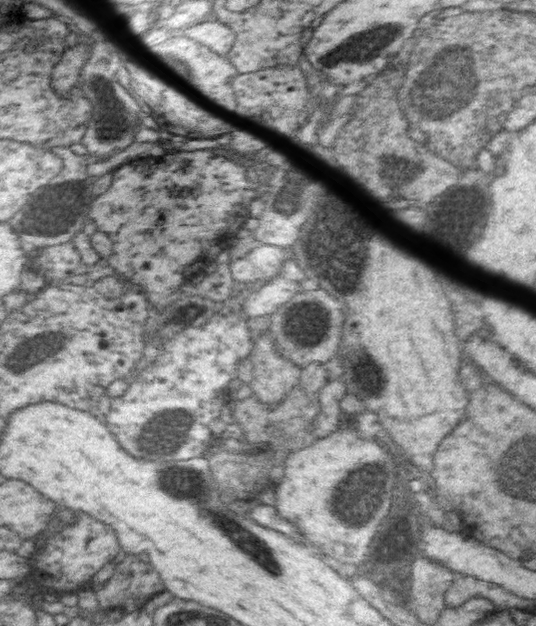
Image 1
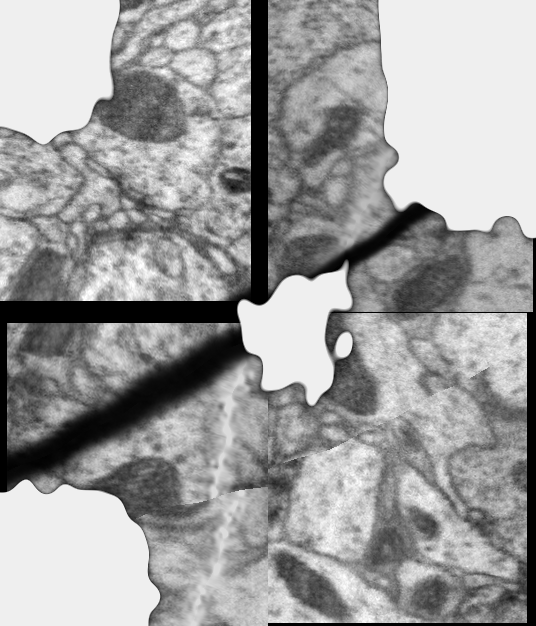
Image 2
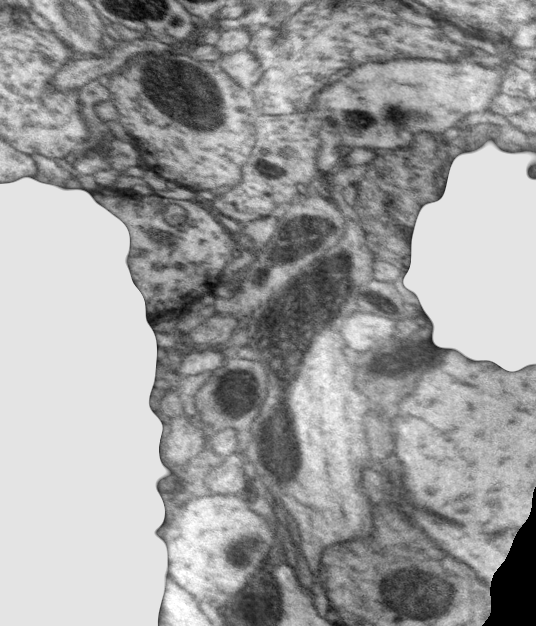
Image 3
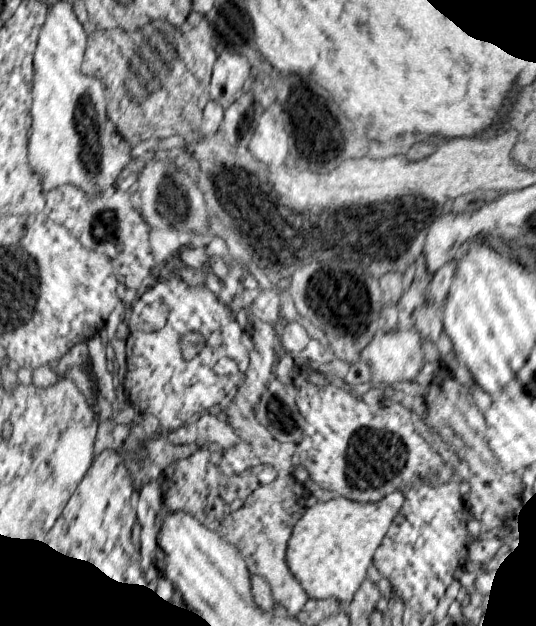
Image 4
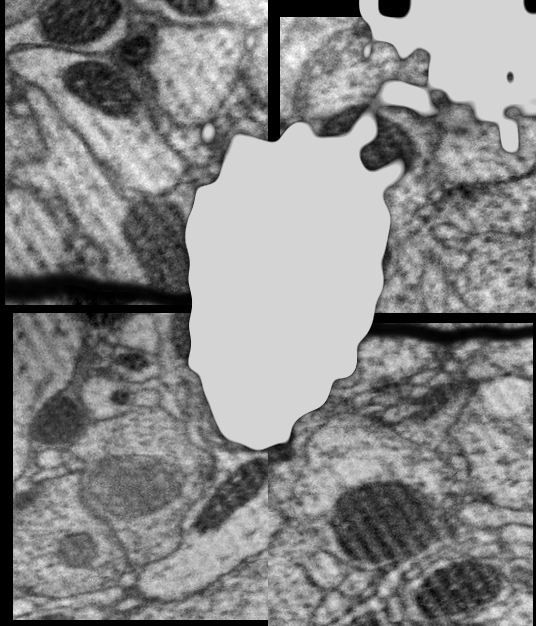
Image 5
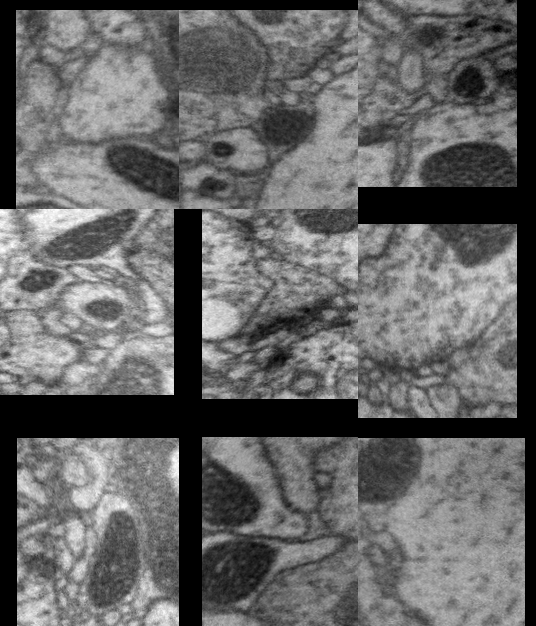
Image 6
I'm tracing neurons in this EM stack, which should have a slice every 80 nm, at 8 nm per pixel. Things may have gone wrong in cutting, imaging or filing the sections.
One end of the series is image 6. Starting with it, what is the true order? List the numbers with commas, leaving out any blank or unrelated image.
6, 5, 4, 2, 3, 1

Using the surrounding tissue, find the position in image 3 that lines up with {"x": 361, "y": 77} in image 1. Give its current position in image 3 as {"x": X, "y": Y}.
{"x": 388, "y": 146}

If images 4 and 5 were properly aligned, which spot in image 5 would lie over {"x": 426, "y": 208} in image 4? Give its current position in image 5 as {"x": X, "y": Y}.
{"x": 136, "y": 206}

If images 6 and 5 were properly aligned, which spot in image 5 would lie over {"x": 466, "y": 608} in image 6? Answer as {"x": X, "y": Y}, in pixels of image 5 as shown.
{"x": 19, "y": 216}

